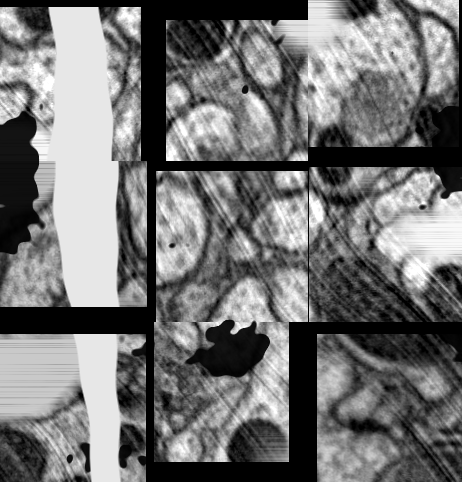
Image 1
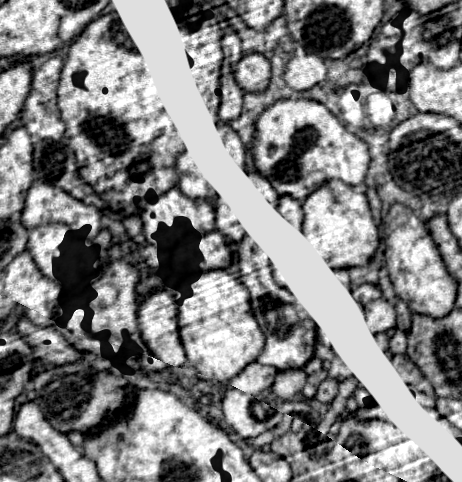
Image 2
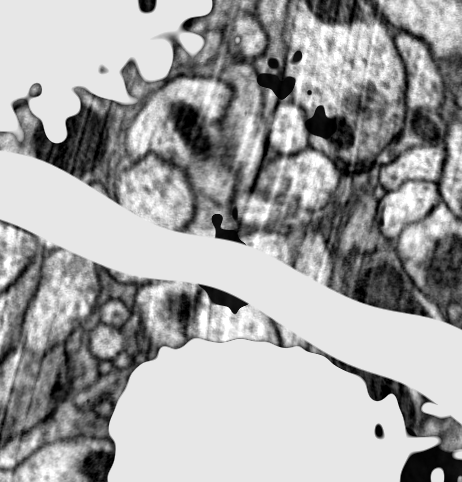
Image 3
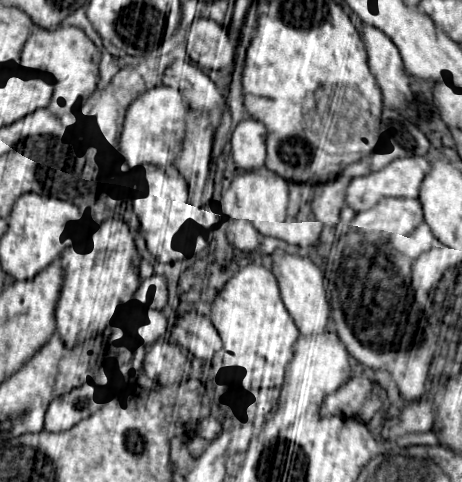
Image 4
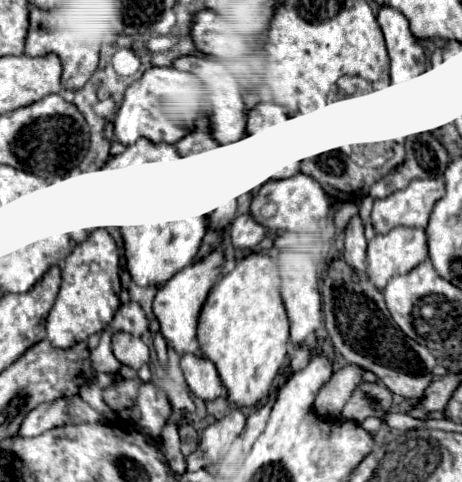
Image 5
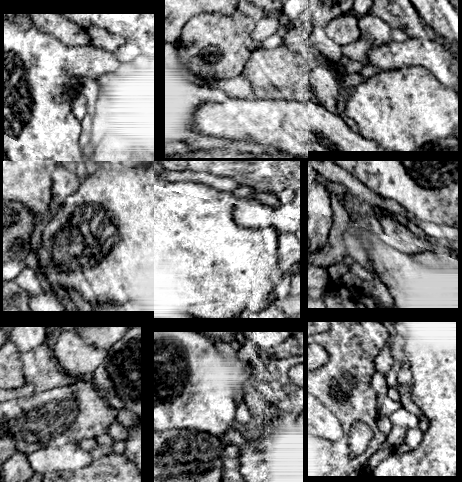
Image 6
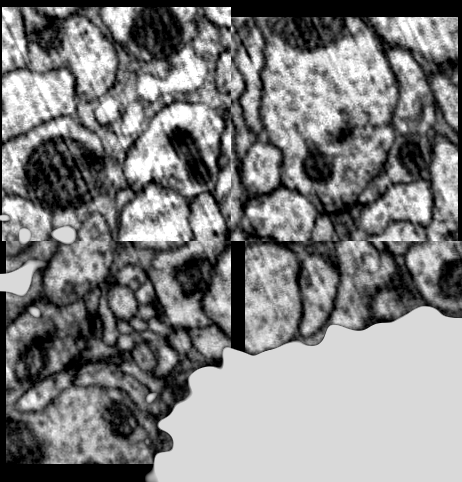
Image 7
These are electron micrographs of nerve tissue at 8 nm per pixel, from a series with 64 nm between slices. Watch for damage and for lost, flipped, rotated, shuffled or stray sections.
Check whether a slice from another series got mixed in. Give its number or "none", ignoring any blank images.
6

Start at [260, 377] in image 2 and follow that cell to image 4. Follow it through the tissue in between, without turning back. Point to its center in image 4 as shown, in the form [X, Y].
[198, 334]

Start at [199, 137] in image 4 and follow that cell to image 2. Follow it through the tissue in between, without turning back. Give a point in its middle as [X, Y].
[287, 321]

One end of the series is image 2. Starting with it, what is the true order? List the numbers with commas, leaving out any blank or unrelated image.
2, 7, 3, 5, 1, 4

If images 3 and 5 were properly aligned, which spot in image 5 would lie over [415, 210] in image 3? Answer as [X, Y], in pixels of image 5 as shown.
[401, 264]

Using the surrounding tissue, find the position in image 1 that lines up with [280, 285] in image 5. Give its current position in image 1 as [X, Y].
[275, 303]

